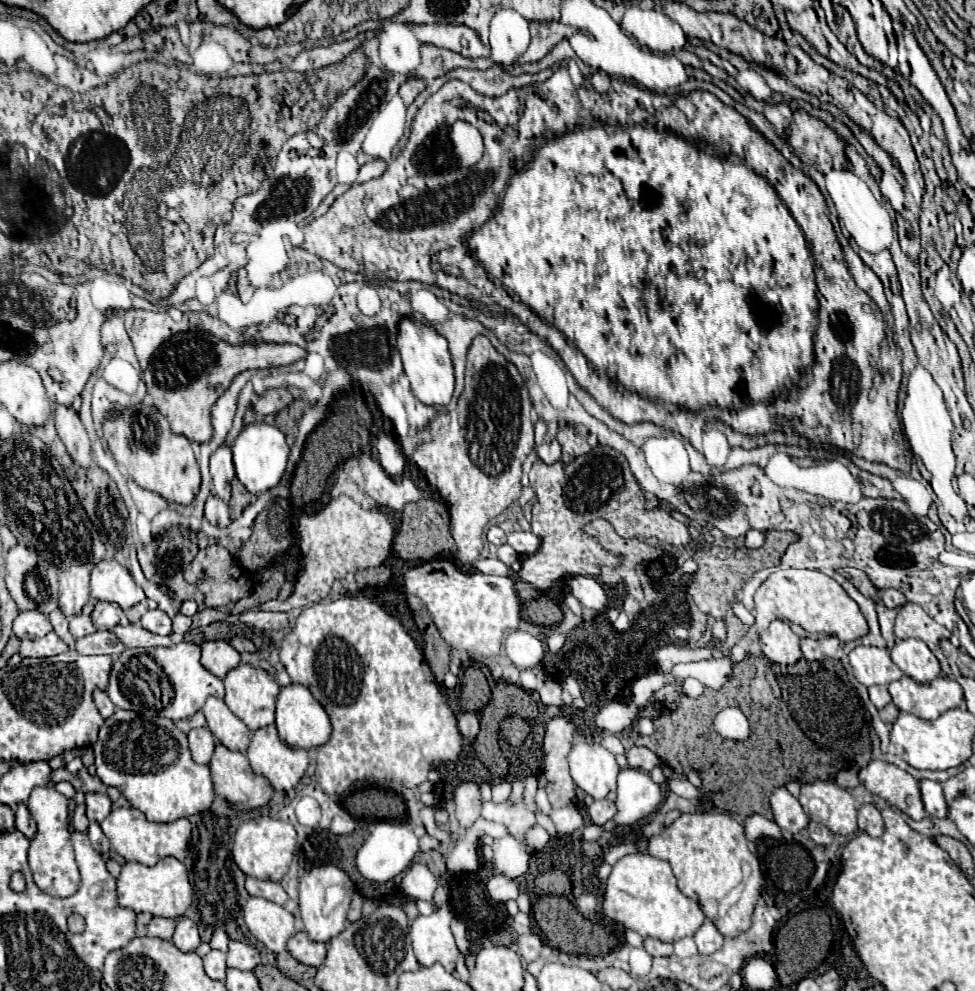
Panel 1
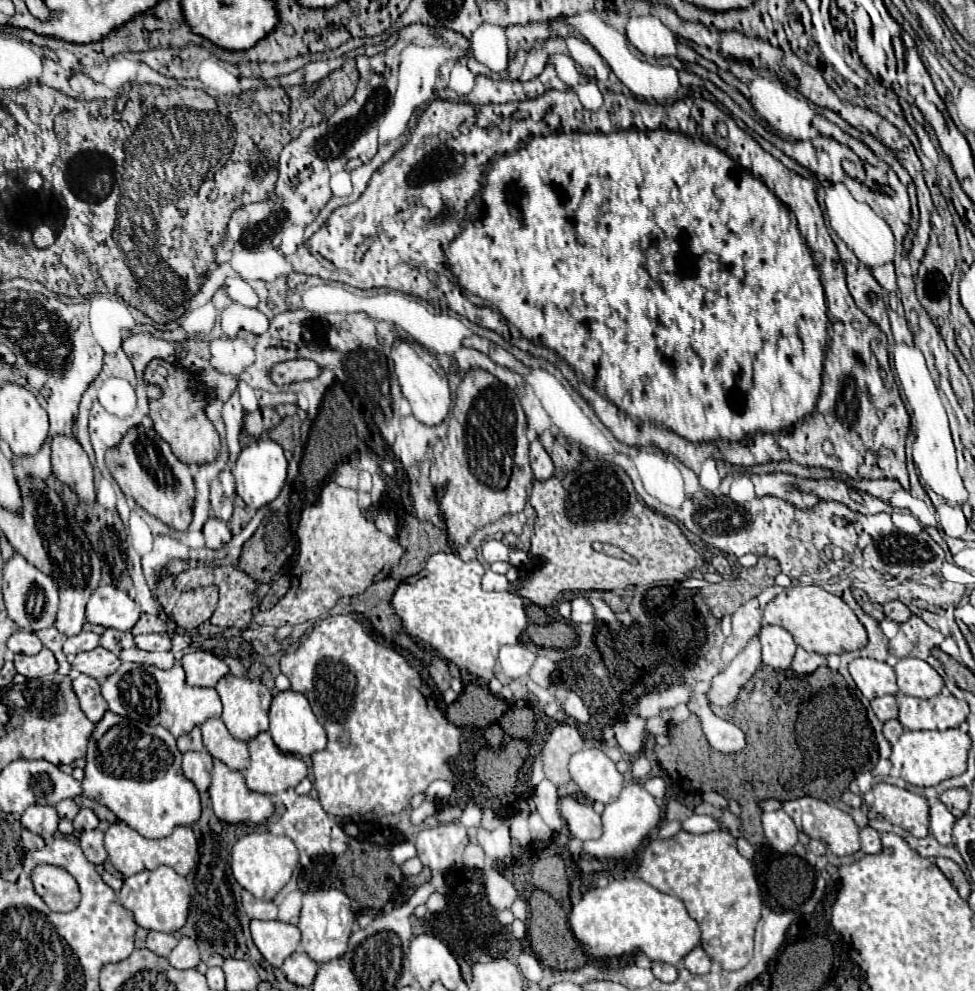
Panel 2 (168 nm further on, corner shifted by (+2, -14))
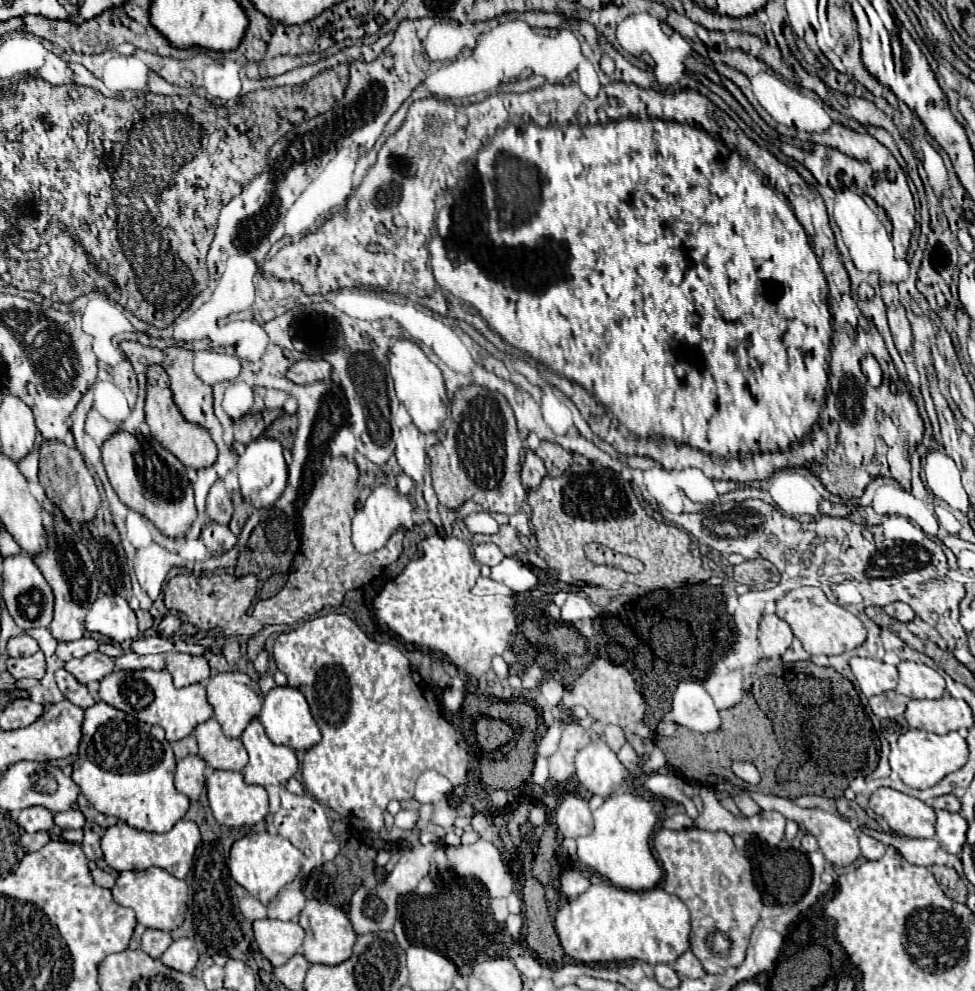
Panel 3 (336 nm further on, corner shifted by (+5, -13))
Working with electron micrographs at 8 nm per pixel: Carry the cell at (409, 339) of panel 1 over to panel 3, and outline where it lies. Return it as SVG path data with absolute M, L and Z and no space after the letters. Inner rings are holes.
M397 339L389 349L389 369L395 383L397 399L407 407L417 429L421 433L437 431L443 425L443 419L447 413L447 405L445 405L447 393L445 393L445 383L439 367L427 359L427 355L421 351L421 347L415 341Z

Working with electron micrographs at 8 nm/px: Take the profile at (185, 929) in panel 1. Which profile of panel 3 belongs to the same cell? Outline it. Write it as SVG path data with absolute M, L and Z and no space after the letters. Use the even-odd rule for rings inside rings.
M191 939L173 941L171 947L163 953L161 961L175 971L191 973L197 965L197 945L195 945L195 941L191 941Z

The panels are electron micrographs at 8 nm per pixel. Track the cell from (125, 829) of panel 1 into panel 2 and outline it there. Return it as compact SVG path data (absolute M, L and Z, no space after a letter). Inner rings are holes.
M114 822L106 830L104 846L108 852L108 860L122 876L132 876L132 874L142 872L142 870L154 870L162 864L166 864L166 866L174 868L178 874L186 876L190 870L196 868L196 860L198 860L198 842L196 842L196 836L194 836L190 826L176 826L174 832L166 838L148 840L142 834L138 834L136 830L132 830L128 824Z

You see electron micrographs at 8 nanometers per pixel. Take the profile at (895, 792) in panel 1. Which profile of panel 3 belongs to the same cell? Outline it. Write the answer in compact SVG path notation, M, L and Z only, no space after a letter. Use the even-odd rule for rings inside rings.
M879 787L869 797L869 807L875 815L883 817L889 823L889 827L899 835L919 839L935 837L933 807L911 795L905 795L889 787Z

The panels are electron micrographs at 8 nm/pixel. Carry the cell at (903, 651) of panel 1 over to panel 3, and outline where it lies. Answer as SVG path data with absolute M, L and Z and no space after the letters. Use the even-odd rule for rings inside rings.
M901 661L897 693L911 699L937 699L945 693L945 679L925 663Z

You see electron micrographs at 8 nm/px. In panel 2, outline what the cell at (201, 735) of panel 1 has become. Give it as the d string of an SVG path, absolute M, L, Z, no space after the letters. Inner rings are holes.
M186 752L182 760L182 772L186 778L200 790L208 790L210 786L210 772L212 772L212 756L202 752Z

